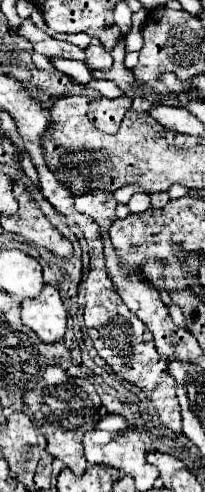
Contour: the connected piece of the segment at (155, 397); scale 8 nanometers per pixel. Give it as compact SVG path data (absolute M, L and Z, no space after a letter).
M82 218L78 224L80 224L82 234L90 248L90 272L88 272L88 280L86 280L86 306L84 306L84 322L88 328L88 336L94 344L96 352L100 354L100 358L106 360L106 364L118 376L122 376L126 382L132 382L134 386L138 386L140 390L146 392L146 396L150 398L150 402L156 408L160 424L164 424L168 430L172 430L174 434L180 436L182 434L180 404L176 398L176 384L170 378L170 374L166 372L168 364L164 358L158 356L154 342L152 342L152 334L146 328L146 324L142 320L138 320L134 314L130 314L130 310L126 306L122 306L122 302L114 290L114 284L110 282L110 278L104 270L102 240L100 240L96 222L92 218Z

